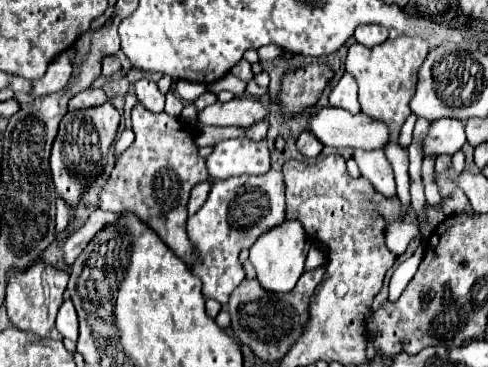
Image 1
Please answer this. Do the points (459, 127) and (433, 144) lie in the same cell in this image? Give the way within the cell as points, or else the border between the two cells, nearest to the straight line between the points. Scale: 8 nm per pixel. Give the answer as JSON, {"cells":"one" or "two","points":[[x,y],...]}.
{"cells":"one","points":[[436,144]]}

